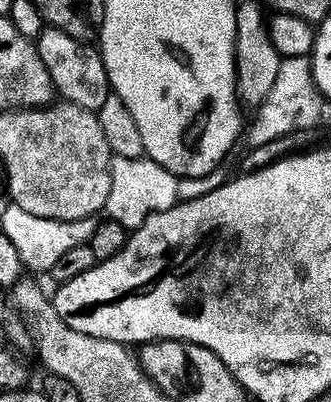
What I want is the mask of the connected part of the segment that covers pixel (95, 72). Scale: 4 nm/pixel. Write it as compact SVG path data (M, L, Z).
M49 27L43 28L41 35L36 38L36 44L40 59L44 59L44 67L48 67L54 92L63 102L95 111L104 107L104 99L112 96L112 90L101 52L93 44Z

